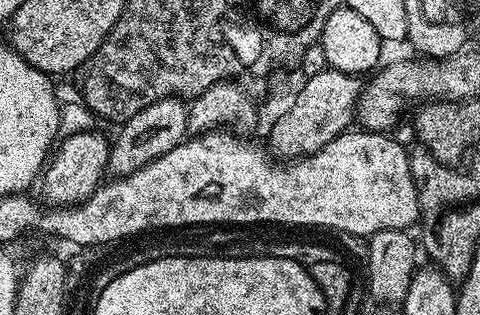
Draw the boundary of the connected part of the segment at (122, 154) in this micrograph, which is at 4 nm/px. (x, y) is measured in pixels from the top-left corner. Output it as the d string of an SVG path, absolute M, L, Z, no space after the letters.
M170 96L164 100L145 106L133 118L118 125L119 133L110 141L109 172L112 177L122 178L141 170L149 162L169 154L177 145L182 144L187 131L187 104L182 99Z

